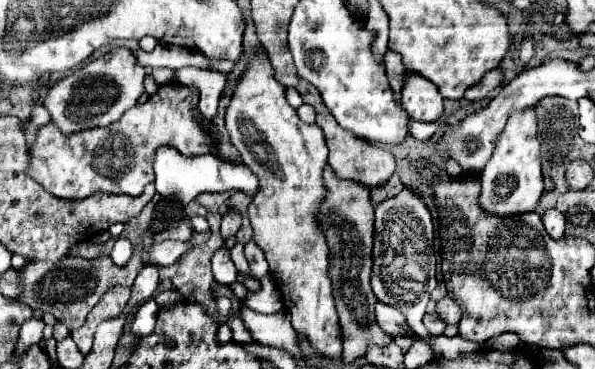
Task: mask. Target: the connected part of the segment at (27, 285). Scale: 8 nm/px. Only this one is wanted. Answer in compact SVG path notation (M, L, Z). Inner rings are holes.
M141 245L135 247L131 259L125 267L117 267L111 257L97 257L97 259L81 259L81 257L63 257L55 265L47 263L27 263L17 271L19 285L23 293L17 297L19 303L29 305L31 309L41 309L43 313L53 313L59 323L63 323L69 331L81 329L89 311L101 301L101 297L115 285L131 287L139 269L143 267Z

